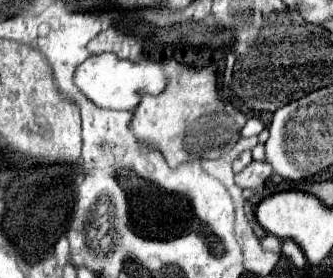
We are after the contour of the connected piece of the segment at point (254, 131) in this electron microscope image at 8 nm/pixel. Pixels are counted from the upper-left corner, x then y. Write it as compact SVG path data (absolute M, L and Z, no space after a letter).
M253 117L247 121L247 125L243 127L243 137L249 137L249 135L259 135L261 131L265 129L265 123L259 119L259 117Z

